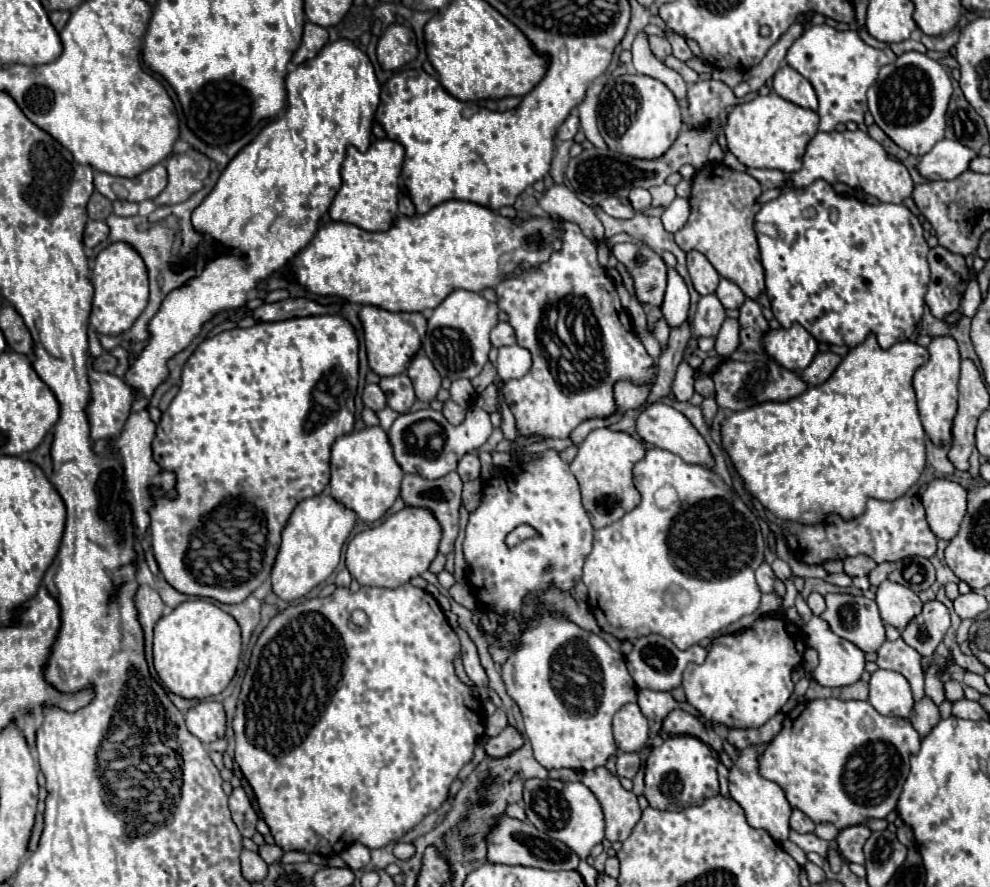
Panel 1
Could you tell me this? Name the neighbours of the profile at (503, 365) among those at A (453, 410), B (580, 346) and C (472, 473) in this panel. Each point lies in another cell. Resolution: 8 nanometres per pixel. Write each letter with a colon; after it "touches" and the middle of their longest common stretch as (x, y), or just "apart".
A: apart
B: touches (531, 362)
C: apart

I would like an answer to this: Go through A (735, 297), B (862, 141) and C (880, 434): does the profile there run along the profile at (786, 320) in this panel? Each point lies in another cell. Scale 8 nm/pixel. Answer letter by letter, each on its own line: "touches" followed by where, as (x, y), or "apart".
A: apart
B: touches (806, 185)
C: touches (877, 342)

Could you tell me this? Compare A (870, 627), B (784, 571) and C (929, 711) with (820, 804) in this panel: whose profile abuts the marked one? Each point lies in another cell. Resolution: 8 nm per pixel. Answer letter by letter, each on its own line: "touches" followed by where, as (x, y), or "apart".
A: apart
B: apart
C: touches (914, 727)

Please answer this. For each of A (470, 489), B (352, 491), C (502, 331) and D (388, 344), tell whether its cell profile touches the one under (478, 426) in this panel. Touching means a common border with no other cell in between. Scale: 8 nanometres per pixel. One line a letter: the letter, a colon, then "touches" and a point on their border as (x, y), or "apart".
A: apart
B: touches (393, 454)
C: apart
D: apart

